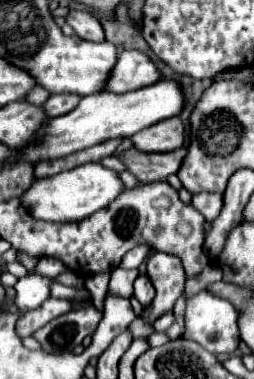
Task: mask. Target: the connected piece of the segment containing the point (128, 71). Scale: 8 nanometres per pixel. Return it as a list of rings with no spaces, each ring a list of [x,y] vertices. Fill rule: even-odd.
[[[138,49],[122,51],[118,57],[118,63],[114,67],[114,75],[110,75],[110,91],[114,93],[126,93],[130,89],[154,85],[160,81],[162,75],[156,69],[156,63],[144,55]]]

